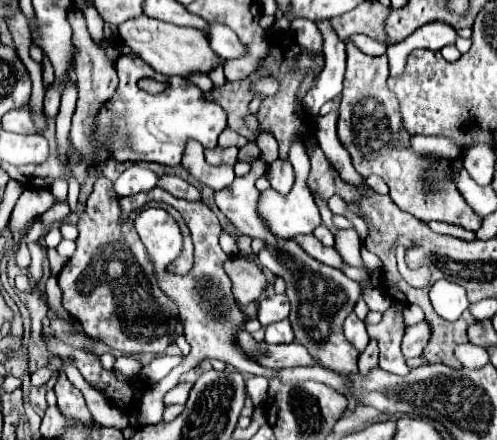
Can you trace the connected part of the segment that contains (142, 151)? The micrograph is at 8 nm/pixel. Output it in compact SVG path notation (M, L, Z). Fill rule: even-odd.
M120 56L116 62L118 70L118 90L110 102L104 104L96 116L94 140L104 146L110 156L118 162L158 162L164 166L178 166L188 140L198 140L204 148L214 148L220 132L226 128L226 112L204 98L202 90L180 76L162 76L152 70L140 58ZM150 76L154 80L166 82L168 88L160 94L148 94L138 88L138 80Z

